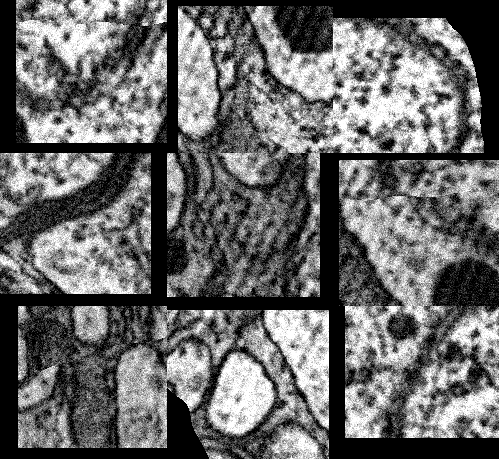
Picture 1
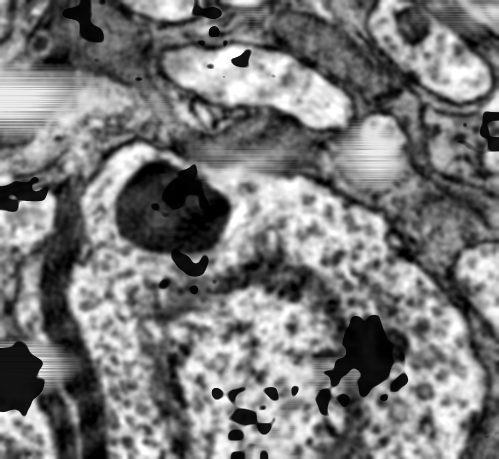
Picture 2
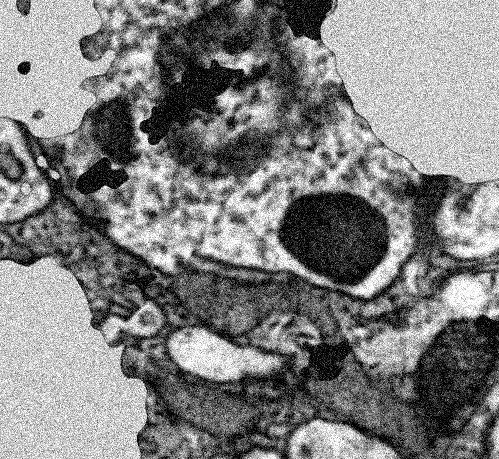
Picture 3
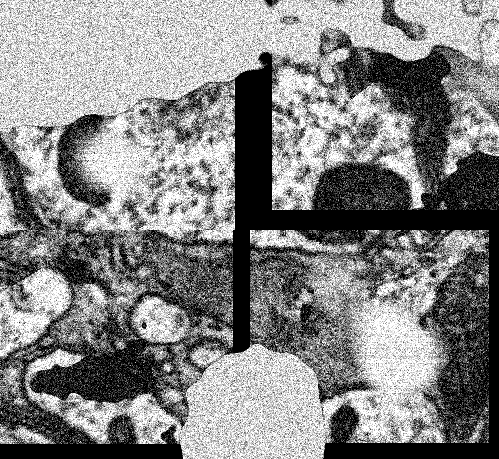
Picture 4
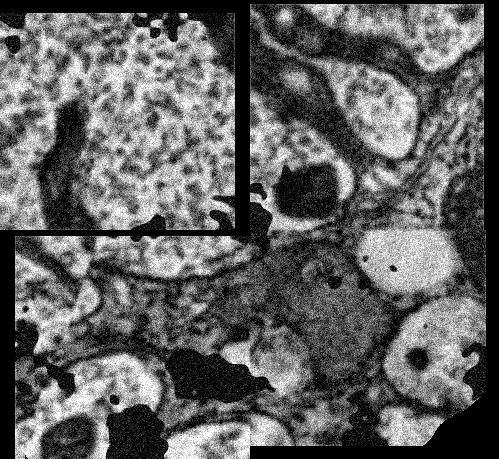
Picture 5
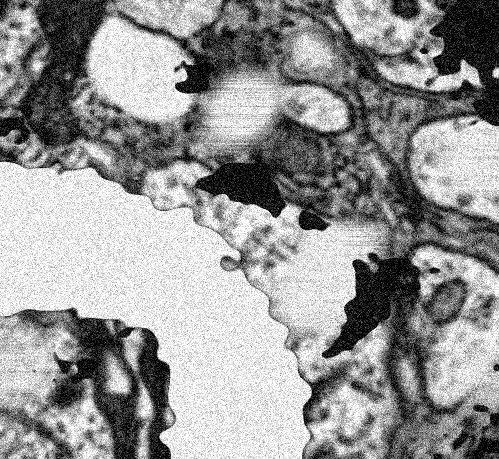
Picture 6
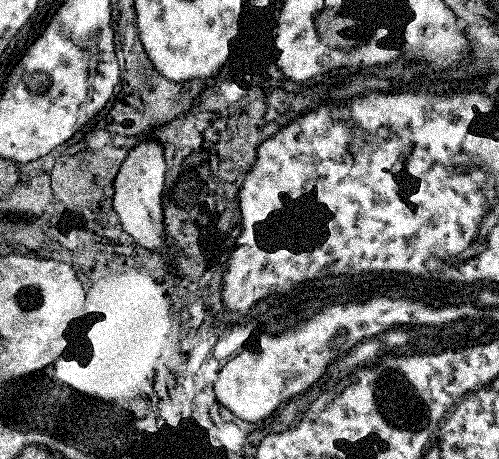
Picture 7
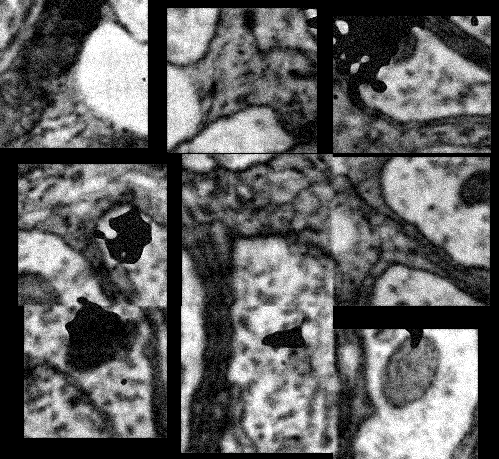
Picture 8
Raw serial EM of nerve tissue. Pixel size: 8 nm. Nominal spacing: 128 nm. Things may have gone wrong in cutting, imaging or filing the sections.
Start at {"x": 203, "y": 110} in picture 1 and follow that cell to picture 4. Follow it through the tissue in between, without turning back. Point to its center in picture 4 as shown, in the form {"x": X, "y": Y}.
{"x": 209, "y": 356}

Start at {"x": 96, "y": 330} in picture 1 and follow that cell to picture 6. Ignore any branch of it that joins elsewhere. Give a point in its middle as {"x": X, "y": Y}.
{"x": 316, "y": 107}

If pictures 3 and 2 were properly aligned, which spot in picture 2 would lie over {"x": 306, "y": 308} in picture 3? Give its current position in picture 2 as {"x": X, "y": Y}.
{"x": 201, "y": 139}

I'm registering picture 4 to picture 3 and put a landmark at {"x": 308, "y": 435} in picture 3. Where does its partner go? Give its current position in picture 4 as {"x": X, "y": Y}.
{"x": 343, "y": 407}

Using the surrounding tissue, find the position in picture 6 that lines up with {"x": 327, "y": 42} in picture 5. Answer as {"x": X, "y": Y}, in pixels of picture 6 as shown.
{"x": 80, "y": 339}

